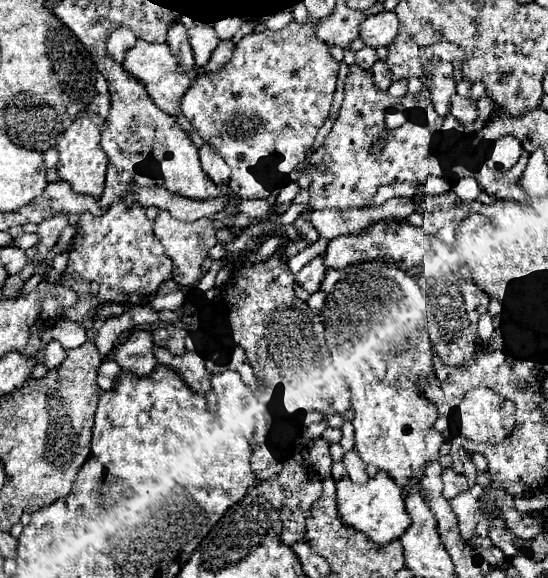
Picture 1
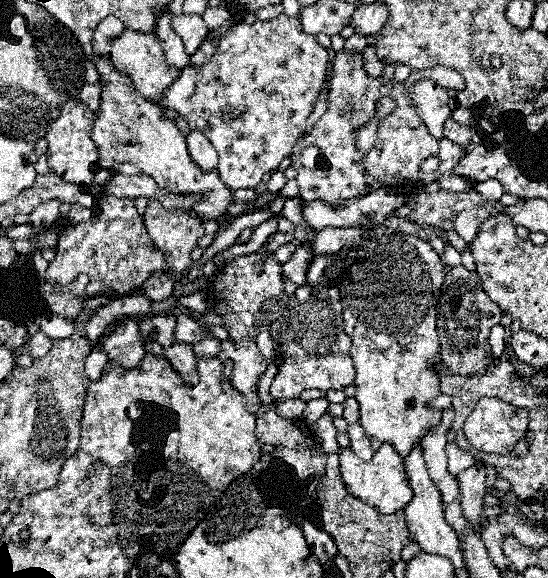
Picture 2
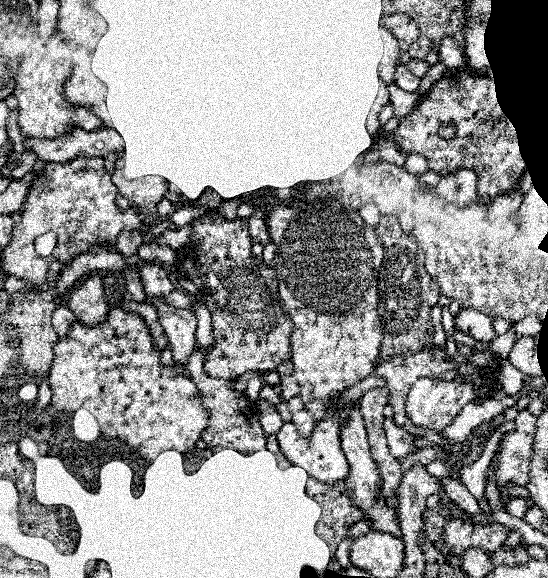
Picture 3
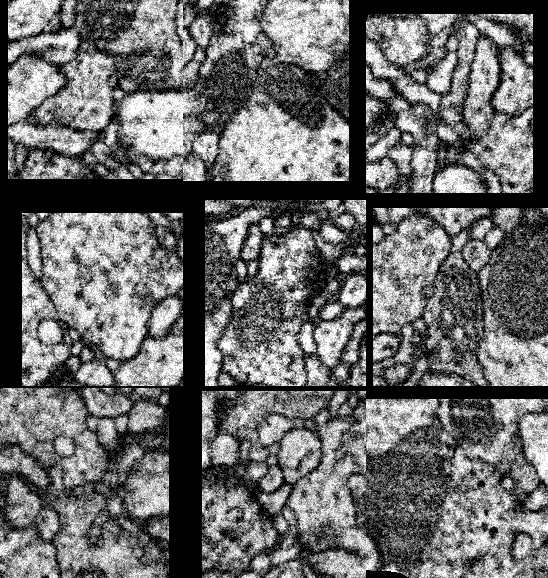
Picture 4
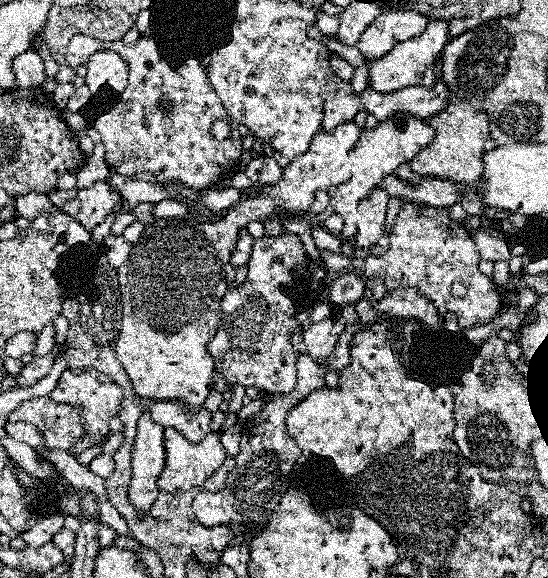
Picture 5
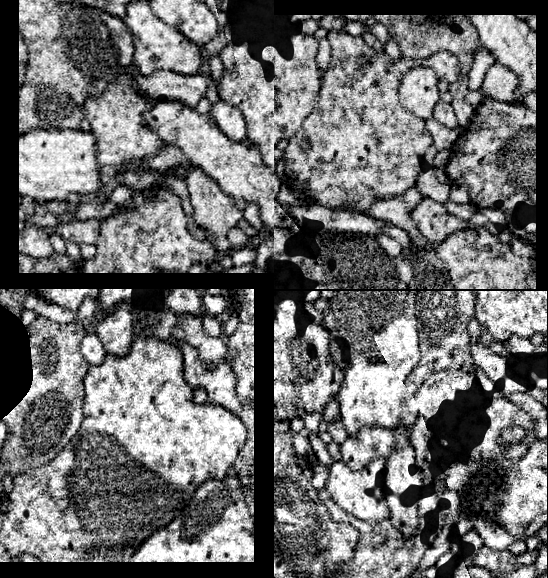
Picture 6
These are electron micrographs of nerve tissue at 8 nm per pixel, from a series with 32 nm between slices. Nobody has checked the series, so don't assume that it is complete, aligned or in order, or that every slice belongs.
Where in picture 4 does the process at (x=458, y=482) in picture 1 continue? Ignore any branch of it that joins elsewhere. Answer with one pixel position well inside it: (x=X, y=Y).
(x=439, y=79)

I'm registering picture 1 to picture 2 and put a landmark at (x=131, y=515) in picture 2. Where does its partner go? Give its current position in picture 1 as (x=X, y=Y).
(x=125, y=537)

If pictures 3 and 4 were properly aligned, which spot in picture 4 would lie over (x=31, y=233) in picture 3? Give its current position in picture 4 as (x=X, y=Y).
(x=77, y=435)

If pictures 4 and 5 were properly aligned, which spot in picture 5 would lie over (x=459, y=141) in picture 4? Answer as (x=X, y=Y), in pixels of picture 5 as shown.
(x=122, y=523)

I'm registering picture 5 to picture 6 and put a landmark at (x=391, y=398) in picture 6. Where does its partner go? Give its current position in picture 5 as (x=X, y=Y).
(x=160, y=365)

